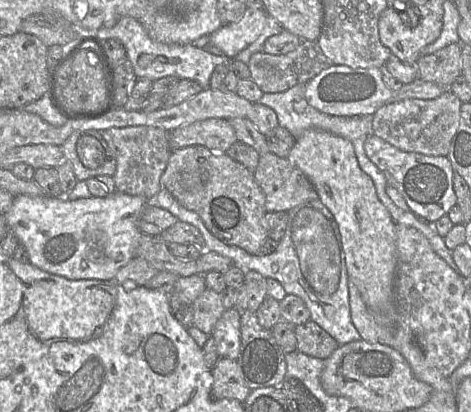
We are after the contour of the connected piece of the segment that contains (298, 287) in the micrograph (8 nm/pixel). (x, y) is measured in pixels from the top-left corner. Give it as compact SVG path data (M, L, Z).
M163 187L148 203L168 210L178 220L194 225L203 236L205 251L231 259L235 266L244 271L254 270L265 278L276 279L287 294L296 295L305 302L310 311L310 320L329 333L339 345L362 339L351 320L348 275L339 227L320 199L304 202L288 211L285 234L276 250L268 255L250 254L240 247L220 241L209 232L197 213L180 205Z

